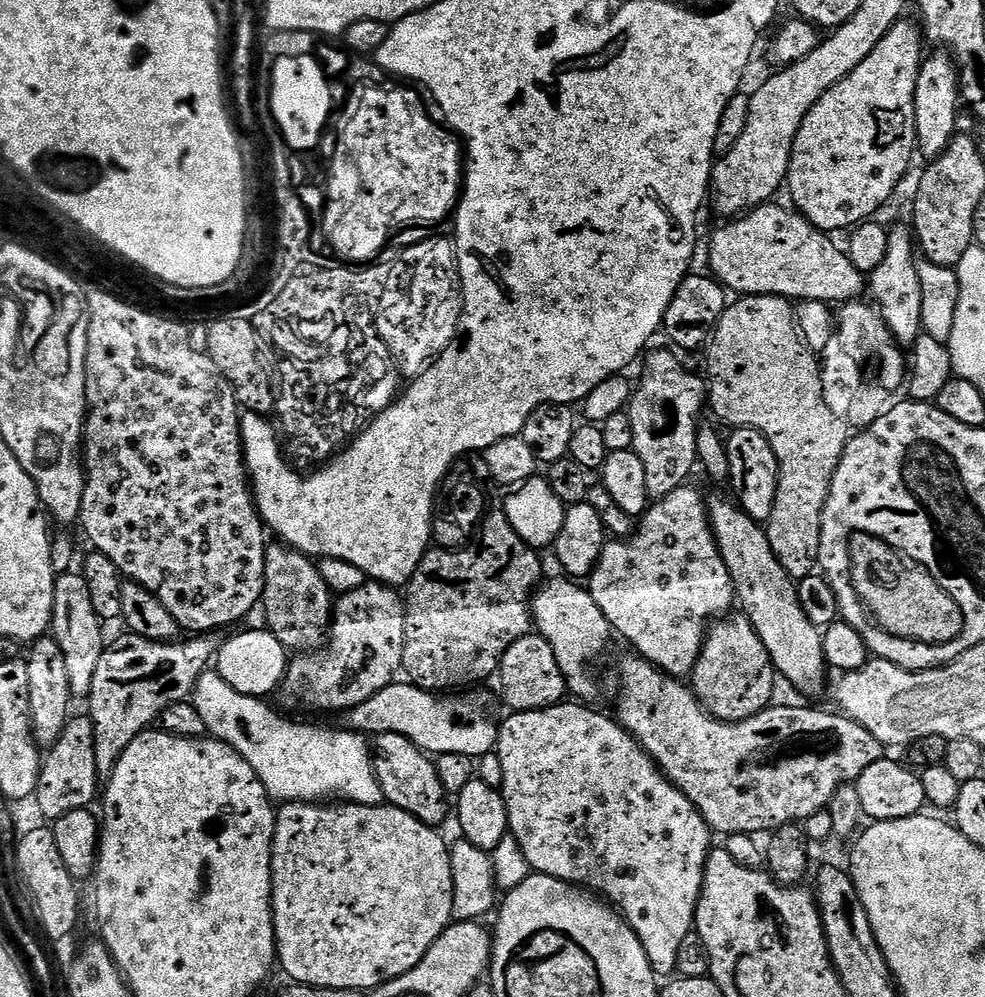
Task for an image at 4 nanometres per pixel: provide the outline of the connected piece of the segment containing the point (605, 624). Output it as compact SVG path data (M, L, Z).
M545 579L536 589L531 603L534 628L539 636L550 642L567 691L571 695L573 692L577 701L592 702L600 692L596 676L592 673L592 663L607 650L608 643L614 640L614 633L606 614L598 610L598 602L594 602L587 587L575 579L563 579Z

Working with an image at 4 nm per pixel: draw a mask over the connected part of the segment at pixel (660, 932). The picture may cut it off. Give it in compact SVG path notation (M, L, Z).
M561 702L555 704L553 708L539 708L533 712L512 712L500 721L500 736L496 739L494 751L502 762L502 782L504 783L502 791L508 811L509 833L522 846L528 867L533 873L567 880L569 884L575 884L599 894L607 903L615 906L642 942L642 950L646 950L646 958L653 972L660 978L671 977L678 966L678 954L682 950L682 941L686 939L686 934L694 931L696 903L700 901L700 891L704 885L704 867L708 861L708 853L714 847L714 841L712 841L714 833L702 818L700 811L692 805L690 798L686 798L682 790L678 790L668 781L660 767L652 761L647 750L619 722L611 715L608 717L595 712L592 706L585 706L580 702L568 703Z

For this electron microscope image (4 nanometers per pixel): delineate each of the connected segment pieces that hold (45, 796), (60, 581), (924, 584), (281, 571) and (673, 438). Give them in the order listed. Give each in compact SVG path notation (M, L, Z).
M87 714L73 715L66 722L58 742L54 742L43 757L34 804L40 807L42 815L55 822L59 816L70 814L70 810L91 809L92 799L95 796L97 799L101 788L98 761L94 759L94 722Z
M69 570L57 575L54 586L54 606L50 635L58 642L62 658L66 662L66 678L70 680L73 697L87 697L94 682L94 669L98 667L98 658L102 658L106 647L102 621L94 614L94 605L90 603L90 590L79 571Z
M850 530L846 540L848 554L848 586L852 598L856 598L866 626L872 630L902 640L912 646L954 646L960 640L960 614L956 606L934 586L930 570L904 570L896 556L880 542L862 534L862 530Z
M283 542L269 543L264 549L264 594L262 609L267 631L273 632L289 650L316 650L325 643L332 623L334 593L322 582L317 561Z
M675 351L651 352L643 357L644 373L640 384L638 380L635 385L626 411L634 425L632 451L642 458L648 495L657 501L681 487L696 468L697 434L700 414L708 402L708 386L702 376L694 374L675 356Z

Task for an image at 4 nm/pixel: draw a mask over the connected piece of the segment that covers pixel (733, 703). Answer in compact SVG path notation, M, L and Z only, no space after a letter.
M729 614L709 627L698 662L692 668L690 687L700 705L714 718L742 722L773 703L776 680L778 673L770 654L747 616Z

